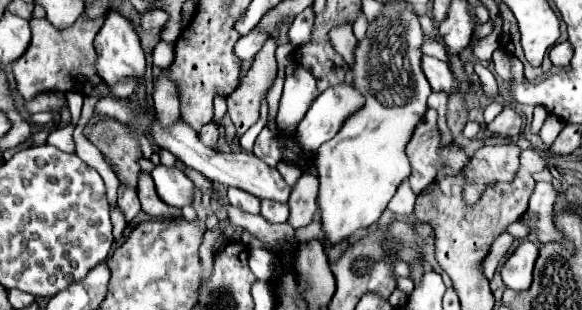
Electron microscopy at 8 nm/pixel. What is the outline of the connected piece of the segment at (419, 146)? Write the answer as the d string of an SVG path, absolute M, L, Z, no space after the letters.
M428 108L426 116L414 130L412 140L408 142L406 148L412 164L410 186L414 194L420 194L428 184L432 184L442 166L450 164L452 170L462 170L470 160L464 148L456 148L454 144L442 146L440 142L442 136L436 122L438 122L438 112L434 108Z

